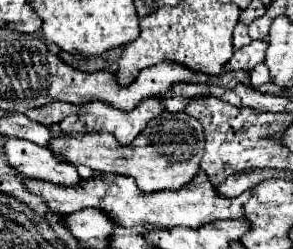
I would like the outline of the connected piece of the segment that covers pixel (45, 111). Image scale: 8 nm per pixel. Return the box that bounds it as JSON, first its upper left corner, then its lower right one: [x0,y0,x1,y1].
[27,101,81,125]

